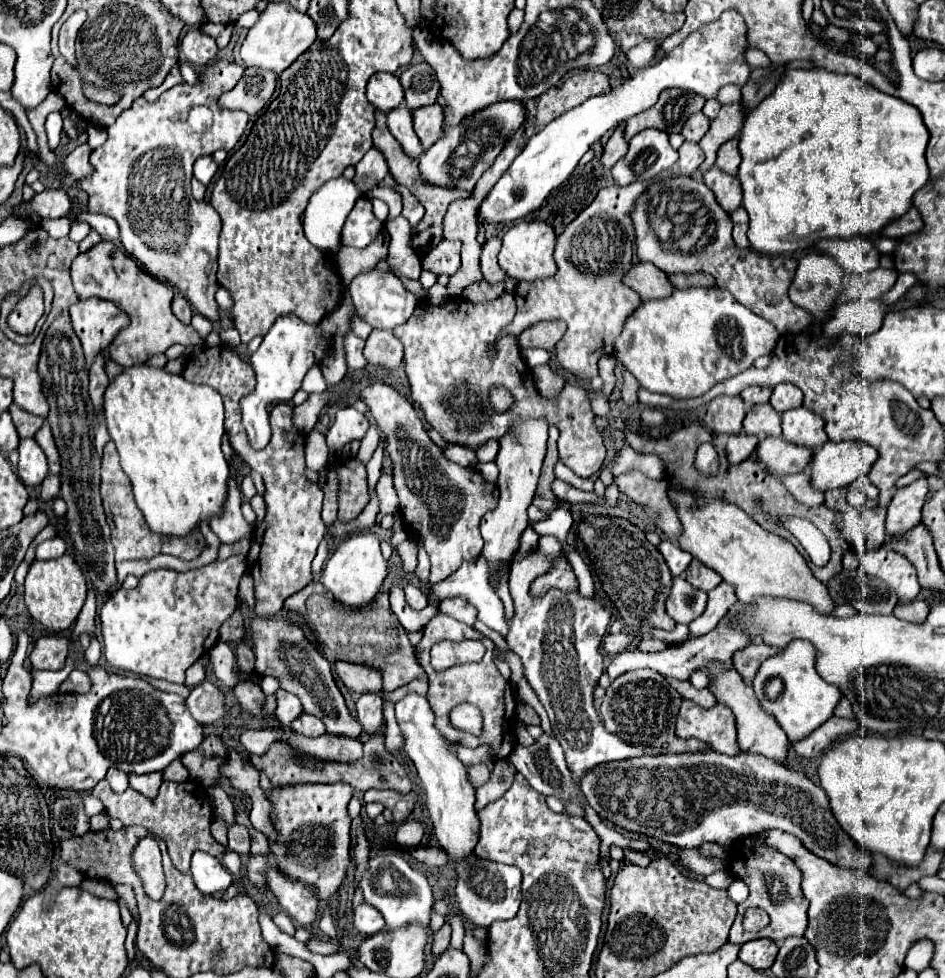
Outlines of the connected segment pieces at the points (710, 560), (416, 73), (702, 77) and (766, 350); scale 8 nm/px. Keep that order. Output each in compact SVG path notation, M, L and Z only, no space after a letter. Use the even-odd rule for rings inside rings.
M670 488L668 496L676 502L676 512L684 526L684 532L678 538L680 548L690 552L696 560L718 572L724 582L734 586L740 606L752 606L758 596L772 596L808 602L820 614L834 612L834 600L830 598L826 584L812 574L802 554L788 540L766 532L736 504L728 504L724 500L700 504L700 500L692 500L692 496L676 492L674 488Z
M426 62L408 66L400 74L400 82L404 86L404 92L406 92L404 100L410 110L434 104L436 96L440 92L440 84L438 84L432 68Z
M736 10L723 12L716 22L688 36L670 54L664 54L662 60L638 70L610 94L588 98L584 104L564 112L528 140L524 150L516 156L510 168L500 176L500 180L482 200L478 208L480 218L490 224L504 224L524 218L532 210L540 208L544 198L574 172L578 160L590 150L592 142L600 140L612 126L618 126L626 118L640 114L656 104L662 90L682 88L708 100L714 98L724 84L744 86L750 74L750 66L743 56L748 47L746 25L740 21L740 14Z
M688 288L674 290L672 296L644 302L636 314L632 314L622 334L614 342L614 354L622 366L626 366L650 392L670 394L674 398L696 398L706 394L714 384L736 376L752 366L758 356L770 354L778 342L778 330L772 322L754 314L750 308L742 306L728 290L724 288ZM706 358L712 358L714 368L706 368Z

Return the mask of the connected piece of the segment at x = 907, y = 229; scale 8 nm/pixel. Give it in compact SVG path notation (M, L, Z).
M910 208L904 216L900 216L898 220L894 220L892 224L888 224L888 228L884 228L882 236L904 238L908 234L920 232L920 228L924 228L924 220L922 220L922 216L920 216L920 212L916 208Z

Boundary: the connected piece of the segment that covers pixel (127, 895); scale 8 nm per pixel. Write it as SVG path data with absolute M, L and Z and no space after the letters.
M110 884L110 886L114 888L114 892L116 892L120 898L124 898L124 902L126 902L128 908L130 908L130 912L136 912L136 914L138 914L138 910L136 910L134 890L132 890L130 886L126 886L126 884Z

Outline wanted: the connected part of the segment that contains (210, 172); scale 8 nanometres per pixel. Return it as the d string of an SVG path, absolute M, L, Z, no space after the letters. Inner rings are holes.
M202 156L194 164L194 178L198 178L206 186L212 182L212 178L216 176L216 172L218 172L218 164L214 162L212 156Z

